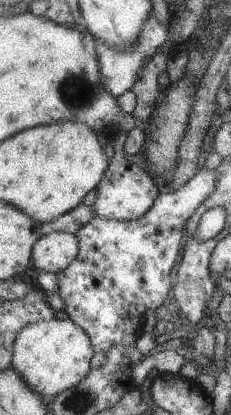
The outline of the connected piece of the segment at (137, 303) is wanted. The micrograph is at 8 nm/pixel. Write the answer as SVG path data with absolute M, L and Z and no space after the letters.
M204 166L176 191L158 194L152 206L137 219L117 221L94 215L75 232L78 250L66 268L55 272L56 293L63 302L61 315L68 316L88 335L94 353L107 351L114 345L120 345L125 350L134 348L134 342L142 330L141 324L145 312L165 304L168 300L171 290L170 270L180 254L182 230L190 229L187 219L214 187L215 172Z

